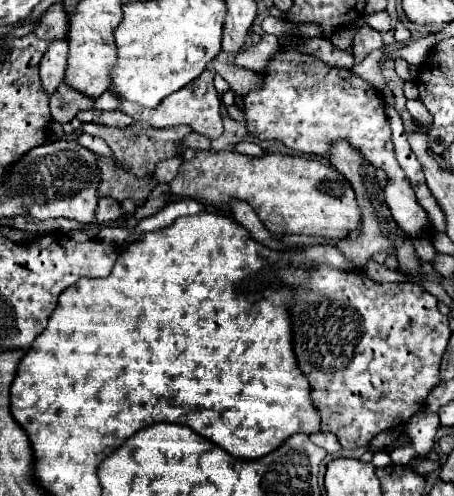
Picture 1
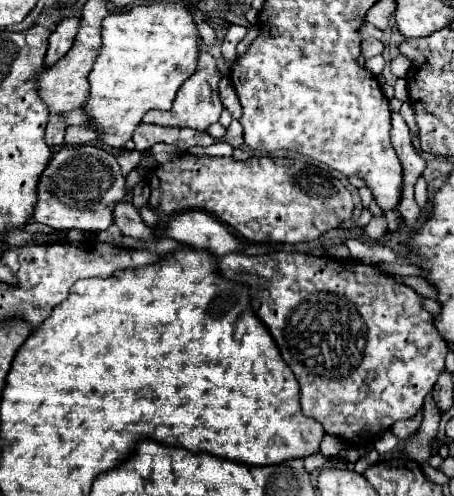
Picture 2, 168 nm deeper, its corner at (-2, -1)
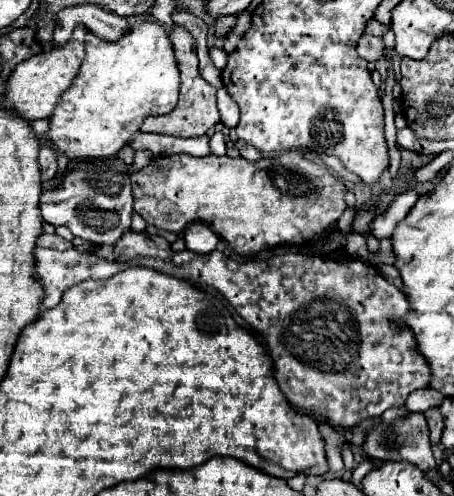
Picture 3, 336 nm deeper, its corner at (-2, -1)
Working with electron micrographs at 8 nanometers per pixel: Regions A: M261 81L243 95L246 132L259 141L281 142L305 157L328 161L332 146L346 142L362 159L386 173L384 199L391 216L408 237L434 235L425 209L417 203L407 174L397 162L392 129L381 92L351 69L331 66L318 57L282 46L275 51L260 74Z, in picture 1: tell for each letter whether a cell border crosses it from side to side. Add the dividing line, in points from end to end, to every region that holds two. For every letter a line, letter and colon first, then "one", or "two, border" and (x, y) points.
A: one

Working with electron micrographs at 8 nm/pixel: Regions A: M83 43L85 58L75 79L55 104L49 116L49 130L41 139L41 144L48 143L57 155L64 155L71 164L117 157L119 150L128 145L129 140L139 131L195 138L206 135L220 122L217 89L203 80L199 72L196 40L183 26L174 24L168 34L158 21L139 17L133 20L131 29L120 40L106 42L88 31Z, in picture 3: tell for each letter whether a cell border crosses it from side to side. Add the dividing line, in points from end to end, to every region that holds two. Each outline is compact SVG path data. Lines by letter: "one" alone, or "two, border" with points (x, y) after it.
A: two, border (169, 34), (179, 70), (177, 102), (166, 113), (148, 116), (142, 122), (140, 130)

